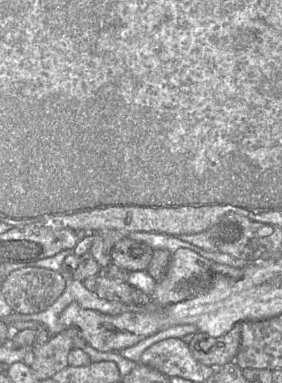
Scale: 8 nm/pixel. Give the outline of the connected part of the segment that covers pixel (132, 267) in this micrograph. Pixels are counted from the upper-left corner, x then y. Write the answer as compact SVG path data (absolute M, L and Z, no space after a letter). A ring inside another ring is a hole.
M127 236L117 242L111 251L111 263L127 271L147 270L154 249Z

